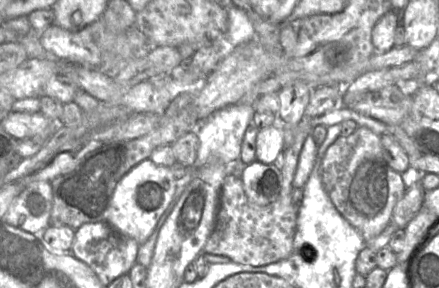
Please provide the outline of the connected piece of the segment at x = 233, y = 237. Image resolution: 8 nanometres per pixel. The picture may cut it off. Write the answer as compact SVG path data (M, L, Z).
M228 175L221 188L215 227L206 242L203 252L226 256L231 262L251 266L264 266L284 260L293 252L297 218L298 210L295 209L292 203L291 195L279 197L278 200L267 206L258 206L249 202L241 178Z

